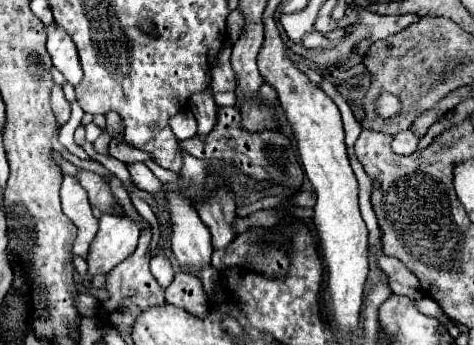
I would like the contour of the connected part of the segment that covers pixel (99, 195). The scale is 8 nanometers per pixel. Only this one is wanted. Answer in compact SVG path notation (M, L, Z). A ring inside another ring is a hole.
M80 170L78 174L78 182L82 184L82 188L88 192L88 200L90 204L98 206L102 212L110 212L110 208L116 204L116 198L110 192L110 186L94 172L86 172Z

